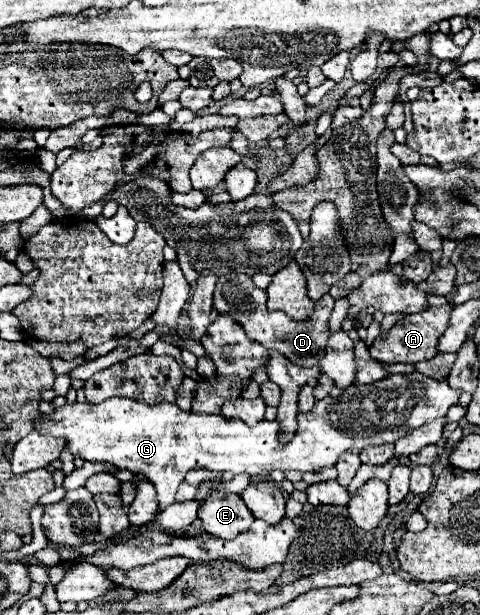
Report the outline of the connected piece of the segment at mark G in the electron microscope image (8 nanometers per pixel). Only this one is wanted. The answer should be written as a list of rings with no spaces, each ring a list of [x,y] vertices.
[[[414,372],[414,374],[410,374],[410,376],[400,376],[400,374],[394,374],[394,376],[390,376],[388,380],[380,380],[380,382],[376,382],[376,384],[372,384],[370,386],[370,390],[372,390],[372,394],[374,396],[358,396],[358,386],[356,384],[352,384],[350,388],[346,388],[340,396],[338,396],[338,400],[334,402],[334,398],[332,396],[328,396],[328,398],[324,398],[324,400],[320,400],[320,402],[316,402],[316,408],[312,410],[312,412],[302,412],[300,416],[298,416],[298,424],[300,424],[300,428],[298,428],[298,432],[296,432],[296,436],[292,438],[292,444],[286,444],[286,446],[282,446],[278,440],[276,440],[276,436],[278,436],[278,422],[274,420],[274,422],[266,422],[266,420],[262,420],[260,424],[256,424],[256,426],[248,426],[248,424],[244,424],[242,420],[226,420],[224,416],[210,416],[210,414],[194,414],[194,412],[184,412],[184,410],[180,410],[176,404],[168,404],[168,402],[162,402],[162,404],[154,404],[154,406],[150,406],[150,404],[144,404],[144,402],[138,402],[138,400],[130,400],[130,398],[112,398],[112,400],[104,400],[104,402],[100,402],[100,404],[88,404],[88,402],[84,402],[84,404],[80,404],[80,402],[74,402],[74,404],[64,404],[62,408],[54,408],[54,412],[52,414],[40,414],[38,418],[34,418],[34,428],[36,428],[36,432],[40,432],[40,434],[48,434],[48,436],[62,436],[64,440],[66,440],[66,448],[68,448],[68,452],[74,456],[74,458],[80,458],[80,460],[88,460],[88,462],[108,462],[108,464],[114,464],[118,470],[130,470],[130,472],[140,472],[140,474],[144,474],[148,480],[152,480],[152,484],[154,484],[154,488],[156,488],[156,492],[158,492],[158,502],[160,502],[160,506],[158,506],[158,510],[164,510],[166,506],[170,506],[170,504],[174,504],[174,496],[176,496],[176,488],[180,486],[180,482],[184,480],[184,476],[186,476],[186,472],[188,470],[196,470],[196,468],[206,468],[206,470],[214,470],[214,472],[232,472],[232,474],[248,474],[248,476],[256,476],[256,474],[260,474],[260,472],[272,472],[272,470],[300,470],[300,472],[316,472],[318,468],[326,468],[326,466],[334,466],[336,462],[338,462],[338,458],[340,458],[340,454],[344,454],[344,452],[354,452],[354,454],[360,454],[366,446],[380,446],[380,444],[394,444],[398,438],[402,438],[402,436],[406,436],[406,434],[410,434],[412,430],[416,430],[416,428],[420,428],[420,426],[424,426],[426,422],[430,422],[430,420],[434,420],[434,418],[440,418],[440,416],[446,416],[446,412],[448,412],[448,408],[450,406],[454,406],[456,402],[458,402],[458,396],[460,396],[460,392],[456,392],[456,390],[452,390],[452,388],[448,388],[448,382],[438,382],[438,380],[432,380],[432,378],[428,378],[428,376],[424,376],[424,374],[420,374],[420,372]]]

